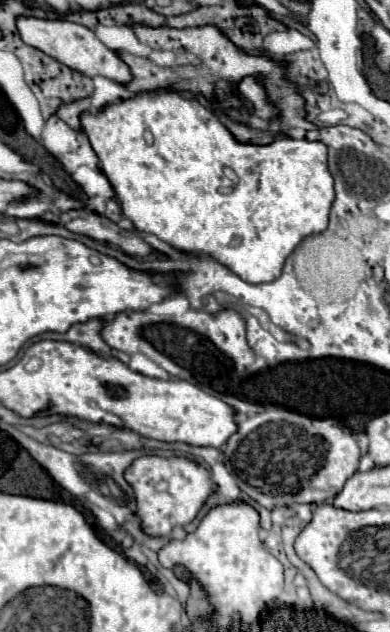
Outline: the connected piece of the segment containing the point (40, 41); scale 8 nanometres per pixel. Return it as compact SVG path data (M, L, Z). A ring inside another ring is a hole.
M21 17L21 19L17 21L17 29L19 29L19 33L21 33L21 39L23 39L27 45L31 45L31 47L35 47L35 49L47 53L49 57L53 57L53 59L59 61L61 65L65 65L65 67L69 67L69 69L73 69L73 71L85 75L85 77L97 77L97 75L101 75L101 77L111 79L111 81L121 83L121 85L127 85L127 83L131 81L131 71L129 71L129 67L121 61L121 57L119 57L113 49L105 47L105 45L97 39L97 35L95 35L91 29L83 27L83 25L71 23L71 21L61 21L61 19L49 21L49 19Z

